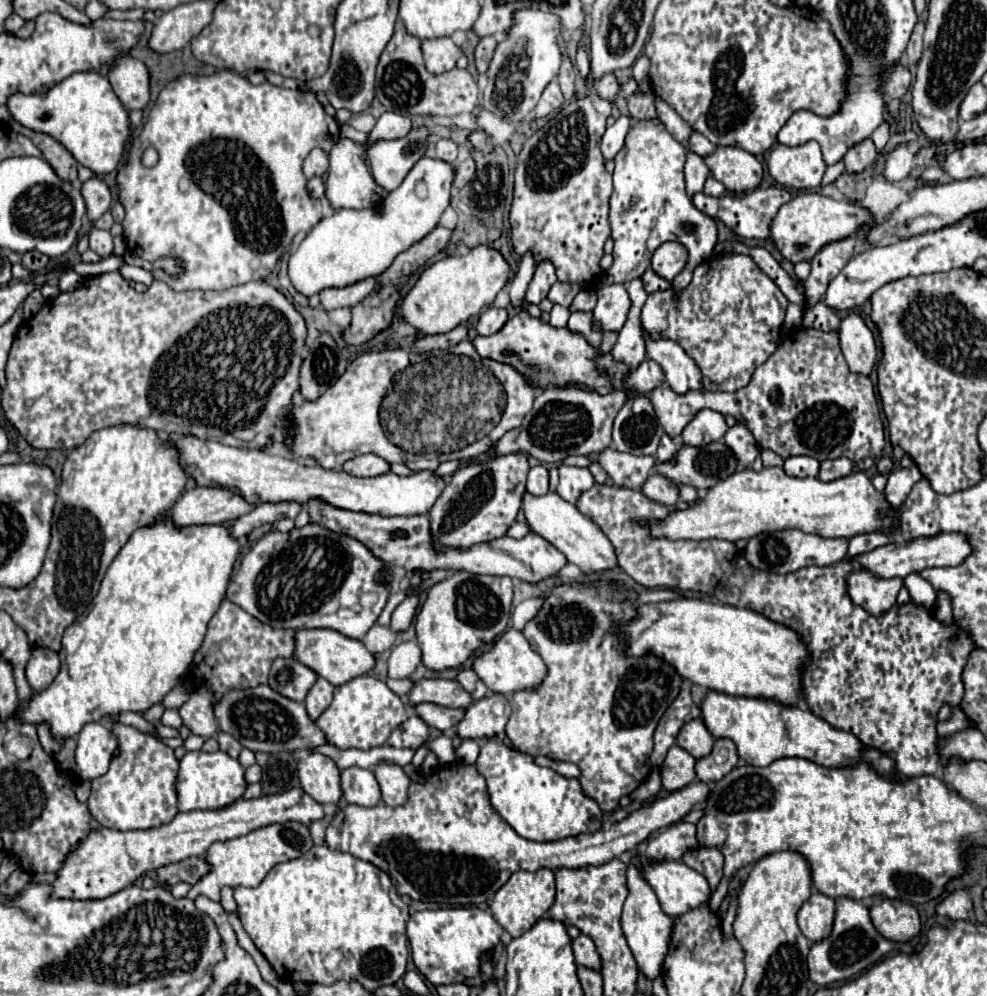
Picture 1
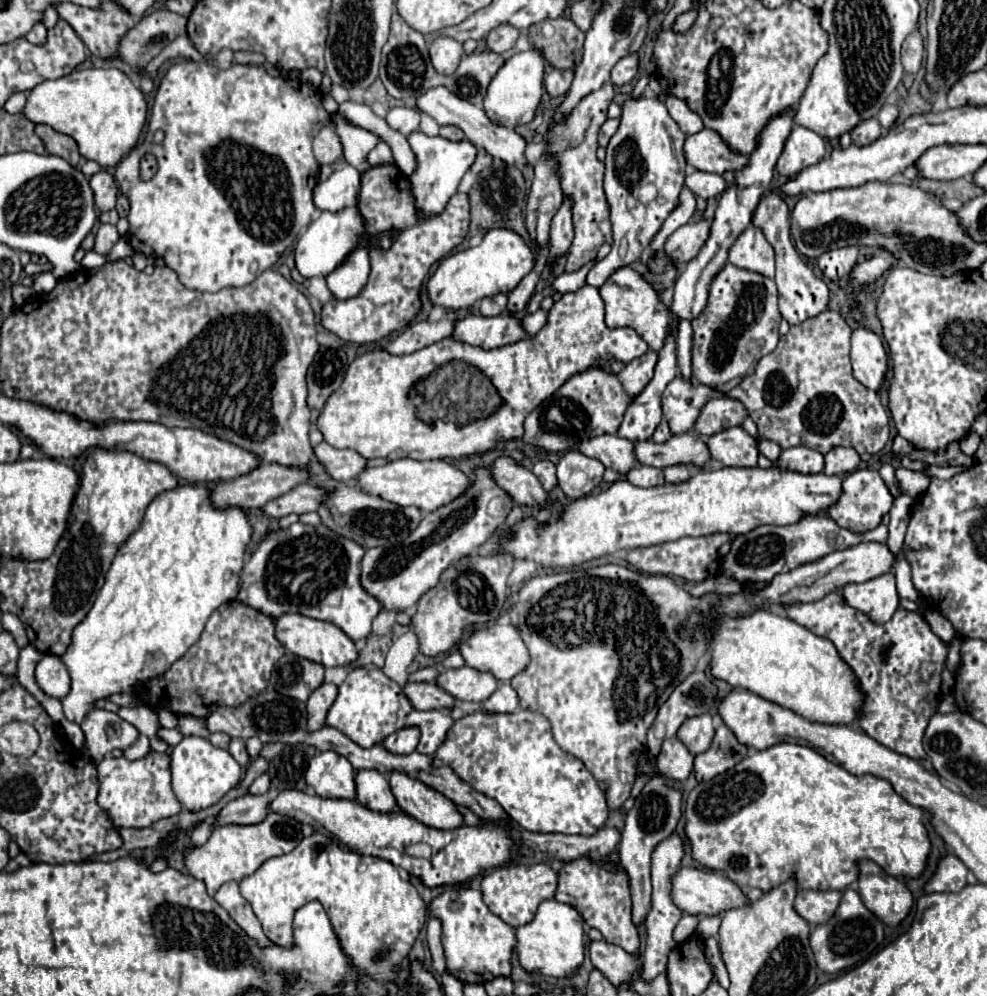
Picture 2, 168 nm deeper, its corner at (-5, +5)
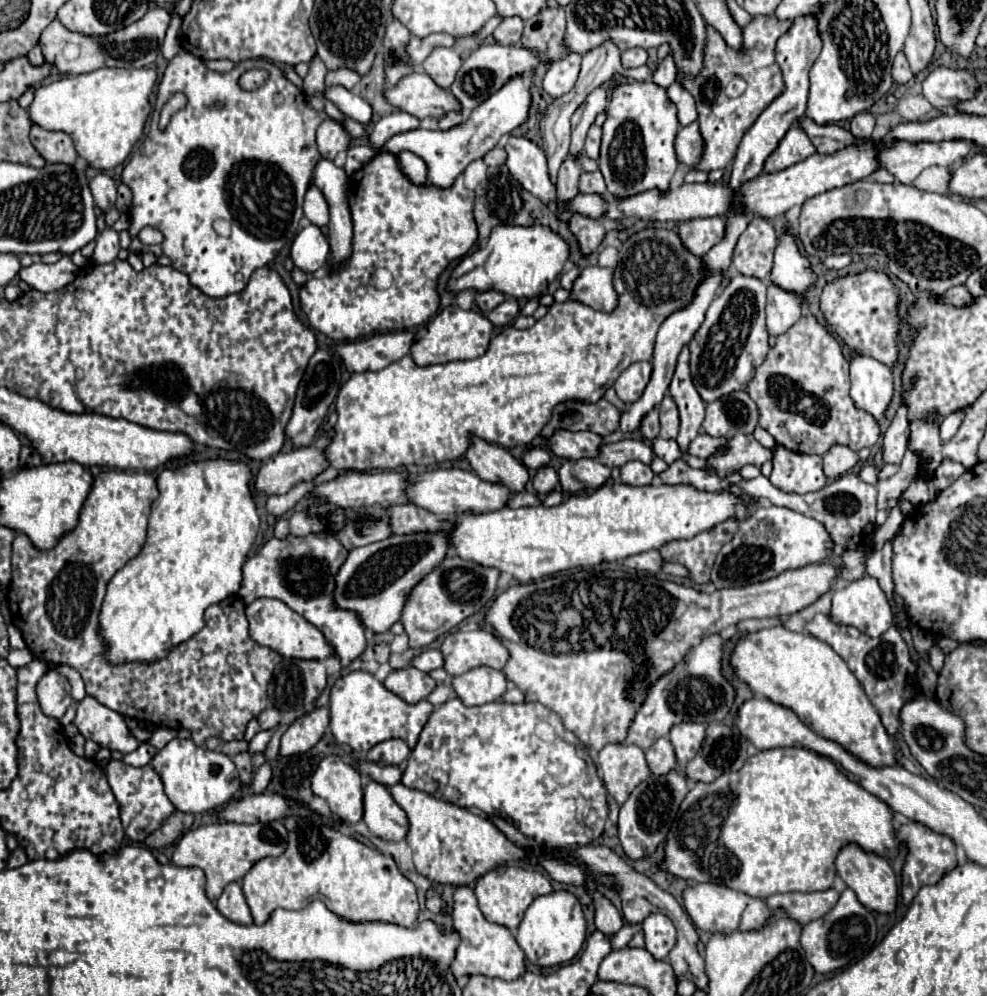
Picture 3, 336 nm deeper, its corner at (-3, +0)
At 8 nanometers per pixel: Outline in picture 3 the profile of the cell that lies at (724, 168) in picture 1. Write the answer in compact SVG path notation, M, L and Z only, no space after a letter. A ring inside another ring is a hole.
M696 122L680 128L680 132L676 136L678 162L686 164L688 168L698 166L698 160L702 160L702 148L704 148L704 140L702 140L702 134L700 134Z

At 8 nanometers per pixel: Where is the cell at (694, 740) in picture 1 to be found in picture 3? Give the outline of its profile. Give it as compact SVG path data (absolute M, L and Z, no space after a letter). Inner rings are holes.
M682 722L670 730L668 738L674 746L680 768L684 768L698 754L704 736L706 736L706 726L698 722Z

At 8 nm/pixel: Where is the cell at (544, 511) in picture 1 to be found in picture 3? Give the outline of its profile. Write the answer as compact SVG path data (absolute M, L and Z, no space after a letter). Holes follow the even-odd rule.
M472 438L472 446L466 452L466 458L472 464L472 470L486 482L502 484L512 494L524 490L528 482L528 470L520 464L506 448L488 444L480 438Z

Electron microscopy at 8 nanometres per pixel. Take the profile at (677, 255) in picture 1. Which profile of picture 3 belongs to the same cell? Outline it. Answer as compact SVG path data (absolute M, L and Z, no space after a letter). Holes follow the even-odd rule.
M724 216L694 218L688 222L682 222L678 228L678 236L680 236L682 244L686 244L688 252L694 252L694 256L702 256L714 244L718 244L722 240Z

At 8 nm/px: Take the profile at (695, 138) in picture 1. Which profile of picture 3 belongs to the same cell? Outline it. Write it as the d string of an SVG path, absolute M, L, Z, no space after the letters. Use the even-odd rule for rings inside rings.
M672 84L668 90L668 96L670 96L670 100L676 104L676 108L678 108L678 122L682 124L682 126L686 126L686 124L692 124L694 120L696 120L696 106L694 106L694 98L680 86L680 84Z

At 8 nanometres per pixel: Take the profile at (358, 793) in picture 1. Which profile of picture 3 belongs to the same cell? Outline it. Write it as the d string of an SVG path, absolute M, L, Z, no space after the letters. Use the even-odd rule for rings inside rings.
M370 780L364 786L364 822L382 840L398 842L408 832L406 812L394 802L388 788Z

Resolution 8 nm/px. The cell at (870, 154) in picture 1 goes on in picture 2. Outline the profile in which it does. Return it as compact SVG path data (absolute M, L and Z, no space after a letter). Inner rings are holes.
M864 119L860 121L852 131L852 141L854 143L872 143L872 139L878 139L882 135L882 127L878 123L878 119Z

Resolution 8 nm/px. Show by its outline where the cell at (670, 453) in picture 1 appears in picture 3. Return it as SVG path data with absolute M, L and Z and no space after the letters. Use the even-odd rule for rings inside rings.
M654 408L650 414L646 414L646 418L642 420L642 426L640 426L640 434L642 434L646 440L654 440L654 438L658 438L658 434L660 434L658 408Z

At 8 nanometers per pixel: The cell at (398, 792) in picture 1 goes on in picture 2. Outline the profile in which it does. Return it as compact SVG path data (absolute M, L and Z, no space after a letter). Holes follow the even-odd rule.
M392 773L390 787L400 809L426 827L458 829L464 823L462 813L448 797L404 773Z

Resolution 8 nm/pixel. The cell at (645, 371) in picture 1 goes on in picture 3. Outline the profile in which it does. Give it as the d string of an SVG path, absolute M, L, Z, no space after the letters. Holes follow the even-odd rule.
M636 362L632 366L628 366L620 376L618 380L614 382L614 388L616 388L616 394L618 398L624 402L624 404L632 404L636 402L648 380L650 380L650 372L652 372L652 364L650 362Z

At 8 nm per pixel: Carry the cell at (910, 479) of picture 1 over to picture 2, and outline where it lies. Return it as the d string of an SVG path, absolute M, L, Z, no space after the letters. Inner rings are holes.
M858 469L854 473L848 473L842 481L842 493L838 497L838 501L828 507L828 515L844 529L852 531L852 533L866 533L874 527L880 525L882 517L890 511L894 503L894 497L890 495L888 487L884 485L882 477L878 475L878 471L872 469Z

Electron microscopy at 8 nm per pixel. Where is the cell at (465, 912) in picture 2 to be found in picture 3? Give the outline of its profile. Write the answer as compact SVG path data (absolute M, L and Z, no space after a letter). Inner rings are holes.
M458 886L454 890L452 900L454 900L452 910L450 910L450 918L454 924L452 928L460 936L456 956L450 964L452 974L456 978L482 974L482 976L494 976L494 978L502 978L502 980L516 980L518 976L522 976L526 972L524 952L516 944L516 938L512 936L512 932L508 928L492 924L482 916L482 912L478 908L478 900L474 896L474 890L468 886Z

